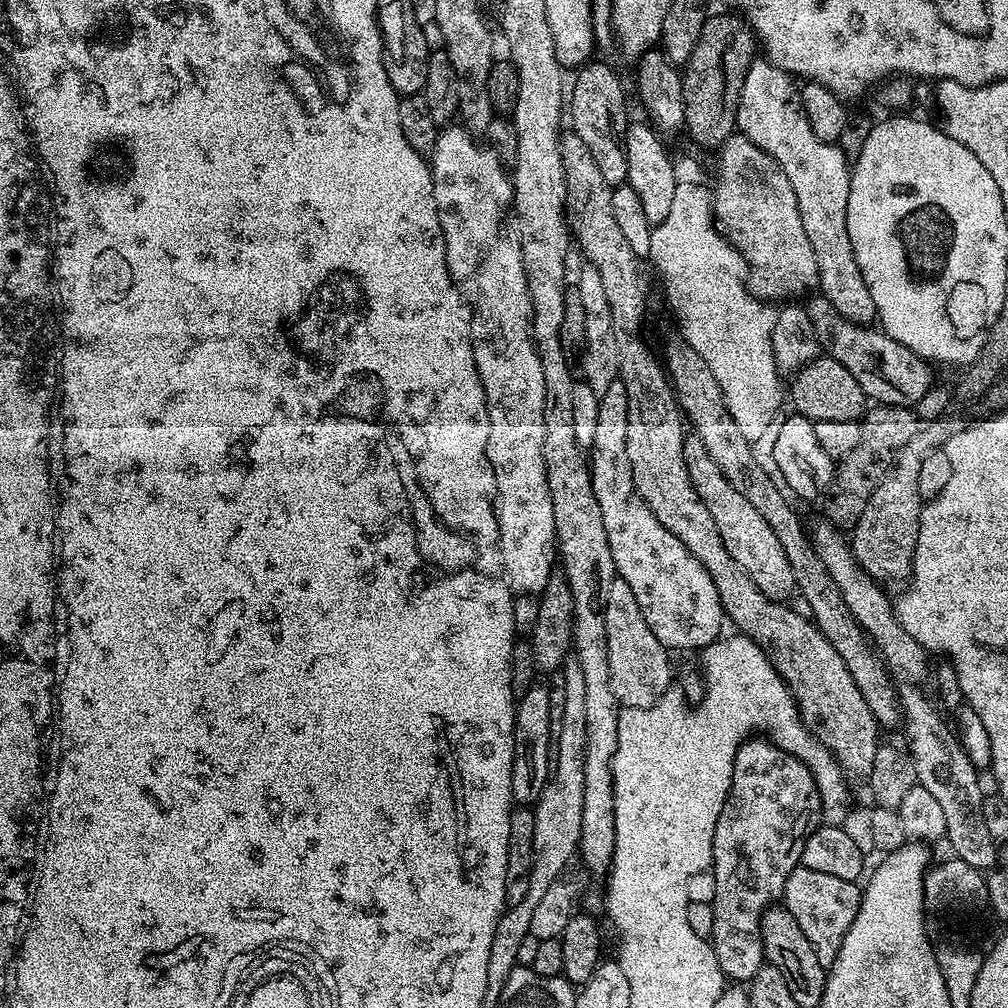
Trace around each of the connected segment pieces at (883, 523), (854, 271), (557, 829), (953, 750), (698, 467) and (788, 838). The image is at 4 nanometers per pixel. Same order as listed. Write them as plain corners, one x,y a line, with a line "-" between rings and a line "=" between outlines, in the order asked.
950,417
927,421
918,434
912,435
910,441
902,446
891,470
883,476
874,494
870,494
870,502
866,502
862,518
858,518
855,528
851,529
850,547
856,564
865,575
881,586
889,586
895,580
903,581
912,575
912,559
918,546
922,507
919,490
922,462
935,450
945,447
954,434
960,432
962,422
=
767,58
753,59
742,82
742,94
736,111
736,127
739,135
754,142
754,146
758,146
766,154
770,154
770,158
774,158
774,162
782,166
786,178
790,178
790,186
794,186
794,194
798,198
798,214
802,214
802,226
806,229
806,238
810,238
810,247
814,250
814,258
818,262
819,291
842,318
852,324
871,325
877,319
874,298
870,298
870,290
862,278
862,270
858,270
854,246
850,246
850,230
846,230
846,202
850,198
852,181
850,161
844,157
844,151
839,146
822,142
822,138
818,138
818,134
810,130
806,110
802,110
800,89
792,73
783,72
=
575,658
564,661
562,669
562,687
566,694
566,703
562,709
562,730
554,733
554,763
552,775
548,777
542,794
536,799
532,808
534,814
534,854
532,855
532,869
530,870
530,890
526,890
526,898
522,902
511,905
502,915
498,926
494,930
494,942
490,942
490,966
488,967
488,989
486,990
485,1005
495,1005
500,997
502,986
512,969
517,967
518,946
522,946
522,938
530,935
530,918
538,907
538,902
561,879
564,867
571,862
572,856
577,855
582,834
582,794
584,793
584,759
586,758
586,680
582,674
582,666
=
904,686
898,692
902,729
908,735
906,751
914,762
916,779
926,790
930,790
930,794
934,794
934,798
938,798
942,815
946,817
944,835
946,844
952,847
951,855
966,862
966,866
981,870
995,869
998,845
994,838
990,838
982,818
982,802
986,792
980,789
981,773
972,765
970,758
966,758
966,750
962,750
960,737
950,727
949,721
947,724
940,717
937,705
931,699
928,701
920,691
916,686
=
695,434
689,435
684,441
684,457
692,488
698,498
706,502
706,510
710,510
714,523
718,525
718,534
722,534
722,543
726,550
730,550
730,558
734,558
734,562
746,570
750,582
754,582
754,586
758,586
766,598
787,601
787,596
797,591
794,575
790,570
789,559
786,558
777,535
770,530
769,523
738,494
738,490
734,490
734,486
730,486
730,482
726,482
722,470
714,466
710,454
706,454
706,446
702,446
=
749,738
744,741
744,745
738,750
734,760
734,778
730,786
730,794
722,806
722,814
718,814
718,826
714,826
714,842
712,843
712,866
711,872
714,874
714,898
710,905
712,911
712,936
710,943
714,954
718,958
718,966
724,972
725,977
732,982
751,982
754,974
765,964
764,947
762,946
762,918
767,908
773,907
783,897
786,878
795,868
801,867
800,859
802,850
806,846
806,838
816,828
821,827
822,813
820,810
820,791
810,774
810,770
801,760
786,754
777,744
772,743
767,738

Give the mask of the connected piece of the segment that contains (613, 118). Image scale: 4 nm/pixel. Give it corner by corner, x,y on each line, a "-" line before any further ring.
589,62
575,73
577,84
570,88
571,131
582,138
586,150
594,158
602,178
610,186
623,184
628,179
626,154
624,153
624,129
630,123
628,104
624,101
624,88
620,76
608,64

